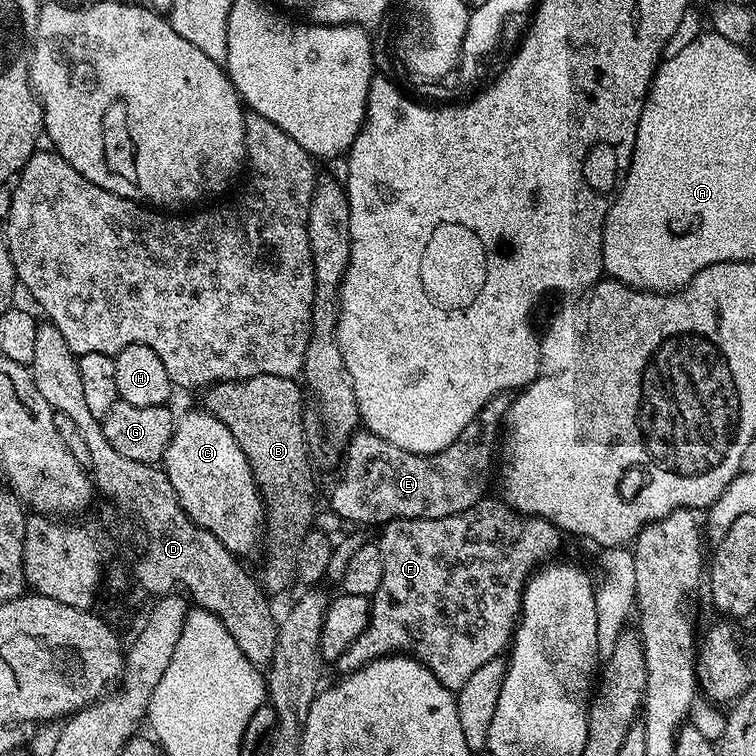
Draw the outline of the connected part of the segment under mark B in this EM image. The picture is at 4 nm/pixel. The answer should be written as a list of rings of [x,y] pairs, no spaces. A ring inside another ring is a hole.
[[[258,374],[254,378],[245,380],[223,380],[220,384],[211,385],[203,396],[203,407],[215,414],[230,430],[230,434],[234,434],[234,442],[242,446],[242,454],[246,454],[246,462],[250,462],[250,470],[256,479],[256,488],[260,491],[260,499],[264,501],[266,527],[262,532],[262,552],[264,548],[262,587],[268,594],[284,592],[291,584],[297,583],[296,549],[300,547],[302,538],[306,538],[306,534],[313,531],[312,515],[316,512],[316,500],[312,497],[316,492],[316,484],[312,481],[313,465],[310,463],[308,443],[304,437],[305,393],[293,377]]]

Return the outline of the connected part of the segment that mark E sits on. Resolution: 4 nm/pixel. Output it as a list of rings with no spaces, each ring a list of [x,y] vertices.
[[[499,392],[446,450],[429,456],[402,450],[367,430],[353,432],[342,457],[340,477],[333,482],[328,496],[333,510],[342,519],[353,520],[356,526],[383,526],[389,520],[410,518],[446,518],[470,510],[489,495],[488,483],[494,480],[504,415],[512,401],[508,392]]]

